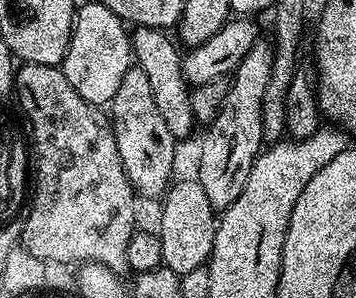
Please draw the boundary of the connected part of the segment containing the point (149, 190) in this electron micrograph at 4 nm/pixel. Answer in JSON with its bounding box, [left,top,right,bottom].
[111,67,175,198]

